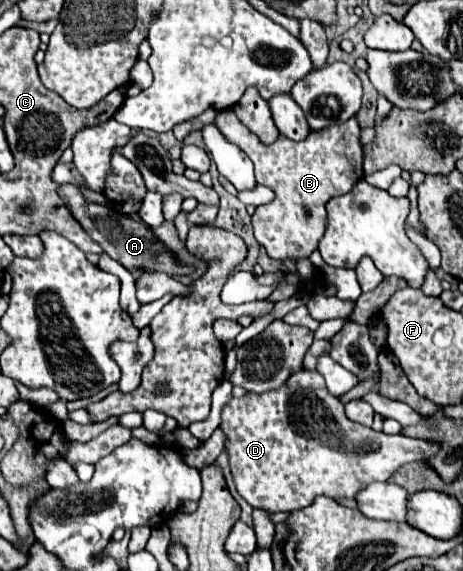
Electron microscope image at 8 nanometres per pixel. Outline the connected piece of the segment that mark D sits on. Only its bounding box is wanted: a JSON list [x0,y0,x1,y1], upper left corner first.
[219,367,439,513]

